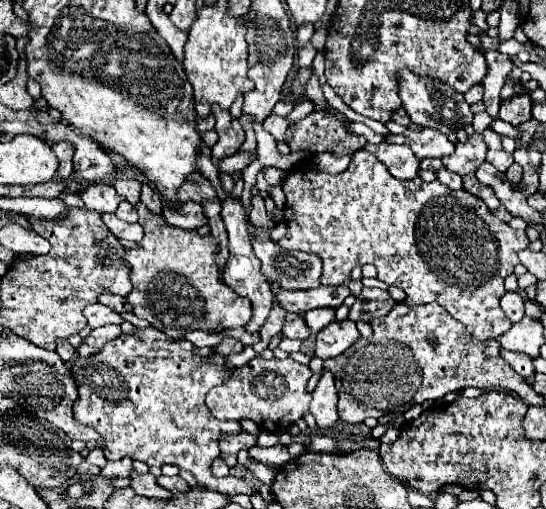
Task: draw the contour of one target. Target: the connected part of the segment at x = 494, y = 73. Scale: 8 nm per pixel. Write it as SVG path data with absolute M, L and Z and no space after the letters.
M481 34L479 38L481 38L481 46L487 50L487 54L485 54L487 74L485 74L483 82L481 82L483 88L485 88L483 104L487 106L485 110L495 118L497 116L497 110L499 110L499 104L501 104L499 92L501 92L501 86L505 82L505 76L511 72L513 64L509 60L509 56L497 52L497 46L499 46L499 40L497 38L489 38L485 34Z

